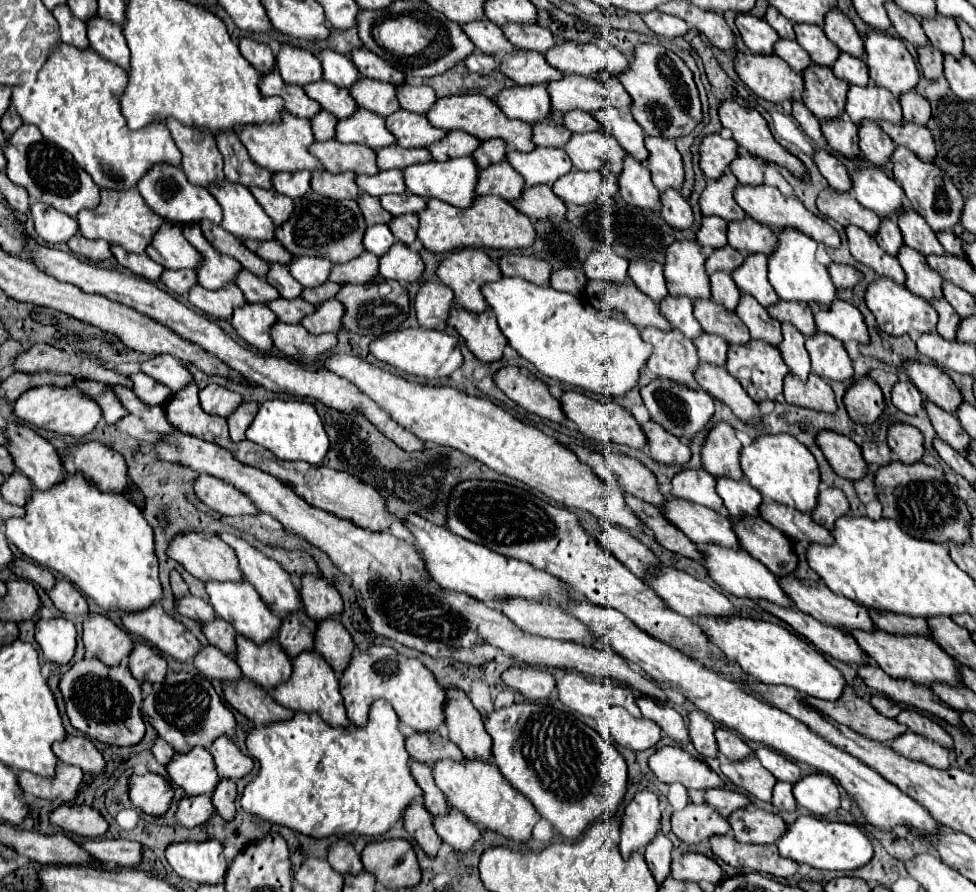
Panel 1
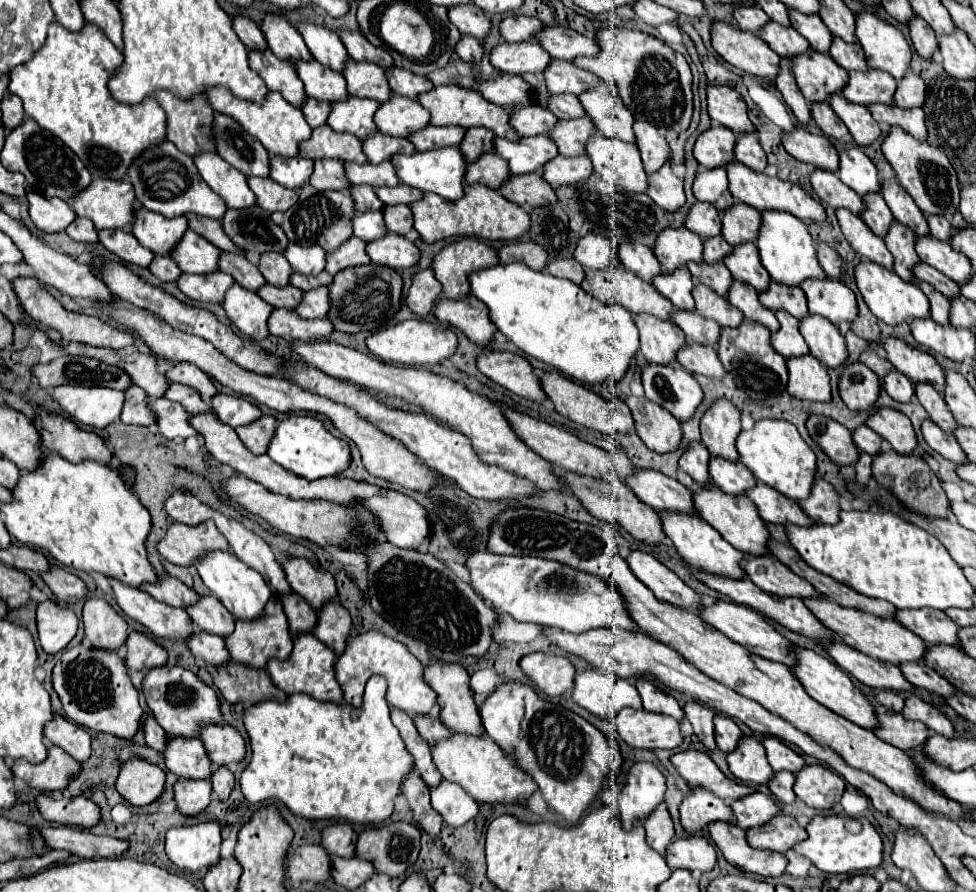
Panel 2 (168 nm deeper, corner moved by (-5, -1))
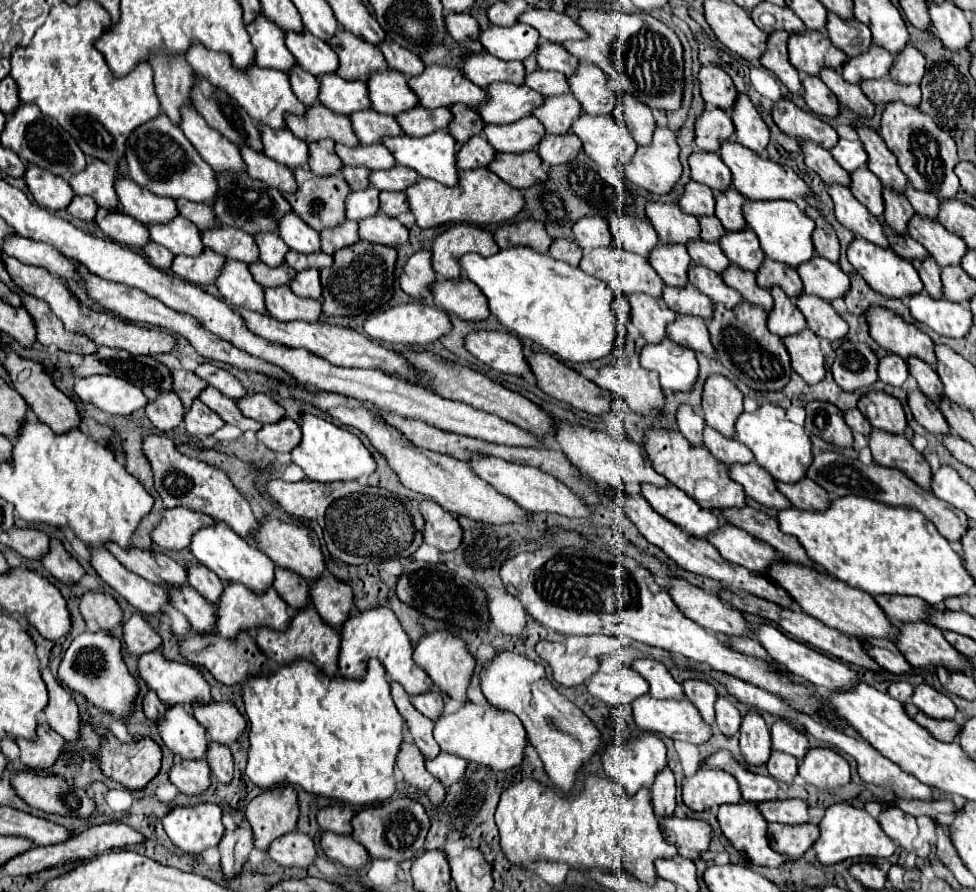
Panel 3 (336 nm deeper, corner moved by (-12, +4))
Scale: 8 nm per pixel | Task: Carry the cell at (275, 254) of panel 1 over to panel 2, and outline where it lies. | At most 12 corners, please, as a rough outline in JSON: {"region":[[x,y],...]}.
{"region":[[259,205],[227,209],[227,237],[249,253],[283,251],[289,243]]}

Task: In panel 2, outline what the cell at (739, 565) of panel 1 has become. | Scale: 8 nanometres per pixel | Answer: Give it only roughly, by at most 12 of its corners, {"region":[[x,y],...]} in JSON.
{"region":[[661,511],[663,533],[689,565],[741,573],[743,553],[701,517]]}

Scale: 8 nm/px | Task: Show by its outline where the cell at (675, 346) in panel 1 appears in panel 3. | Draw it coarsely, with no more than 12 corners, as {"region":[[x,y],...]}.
{"region":[[634,294],[630,322],[648,344],[676,320],[664,300]]}

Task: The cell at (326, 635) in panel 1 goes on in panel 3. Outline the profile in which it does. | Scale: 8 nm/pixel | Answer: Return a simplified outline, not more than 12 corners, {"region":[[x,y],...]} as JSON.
{"region":[[324,574],[310,592],[316,612],[340,630],[354,608],[352,588]]}

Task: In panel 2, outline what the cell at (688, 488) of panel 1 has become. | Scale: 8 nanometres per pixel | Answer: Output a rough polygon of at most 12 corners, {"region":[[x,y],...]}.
{"region":[[693,441],[679,467],[695,481],[709,481],[709,451]]}

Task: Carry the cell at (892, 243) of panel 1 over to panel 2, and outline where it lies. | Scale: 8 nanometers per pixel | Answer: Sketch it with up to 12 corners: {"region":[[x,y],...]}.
{"region":[[879,193],[863,197],[861,219],[875,235],[883,237],[893,221]]}

